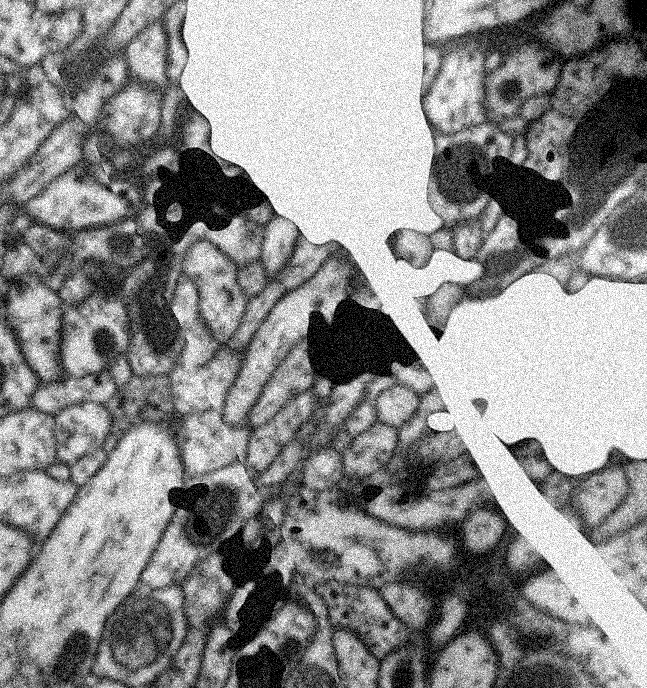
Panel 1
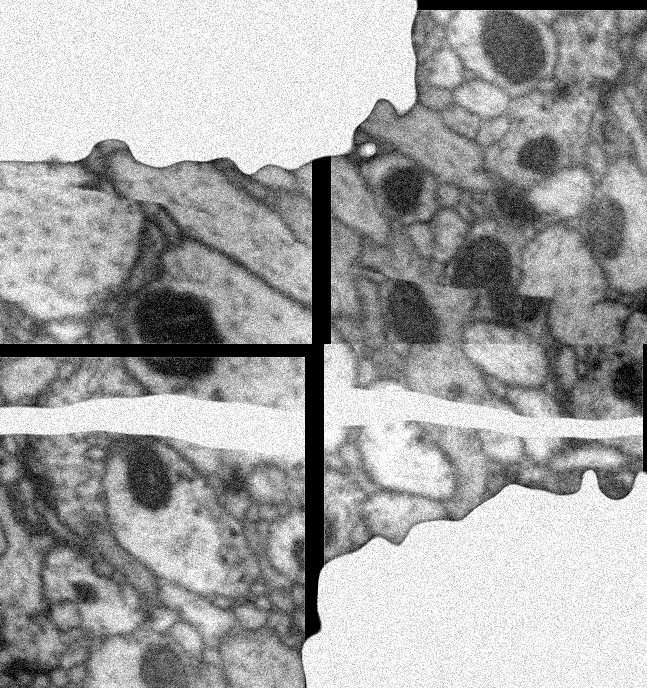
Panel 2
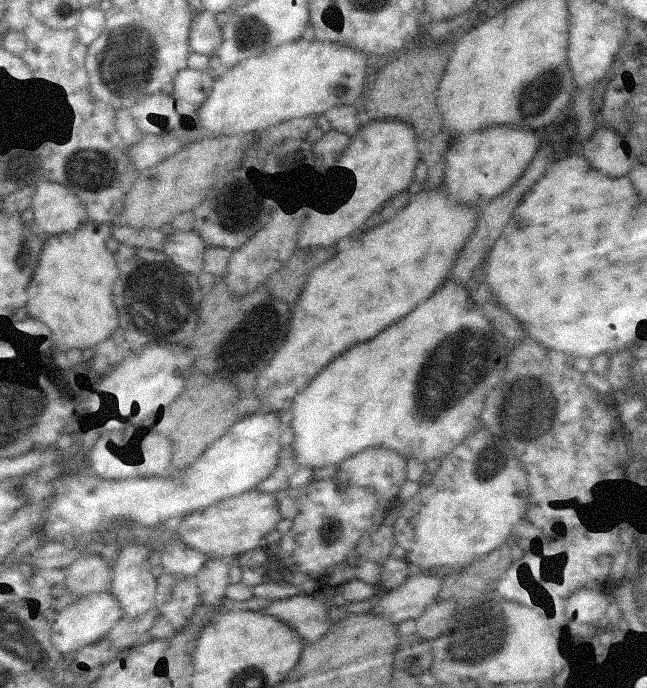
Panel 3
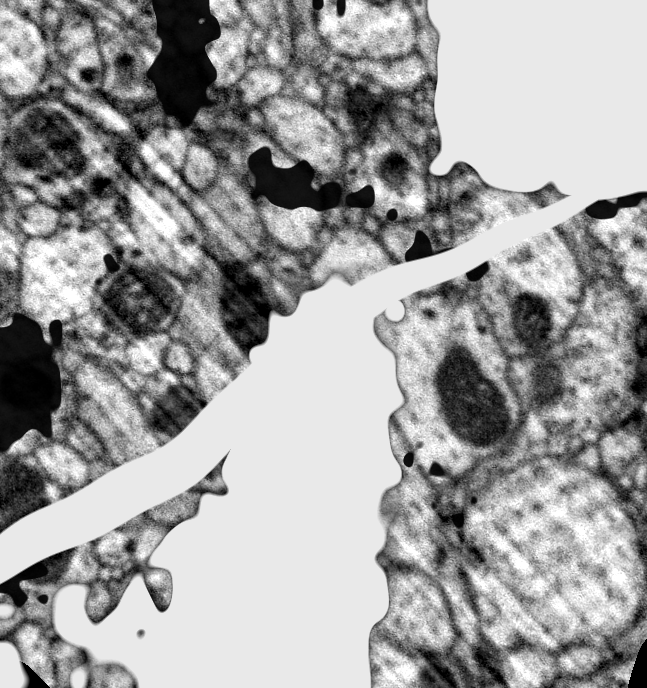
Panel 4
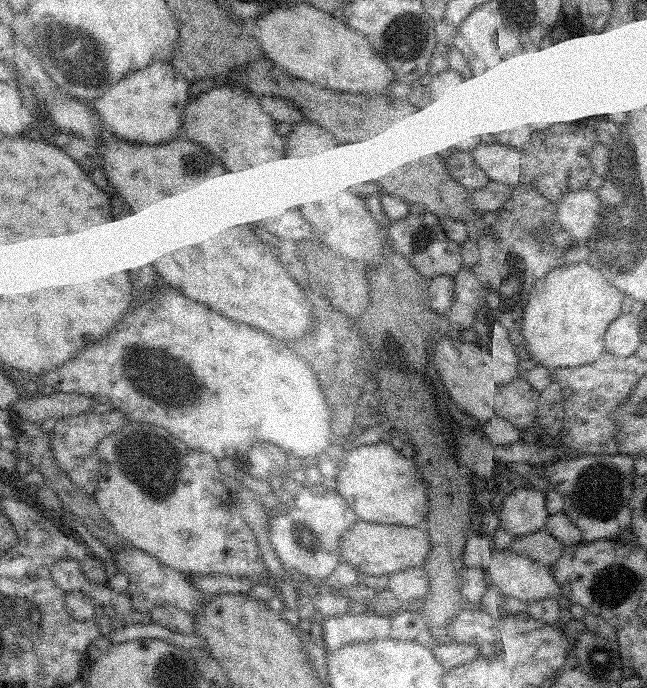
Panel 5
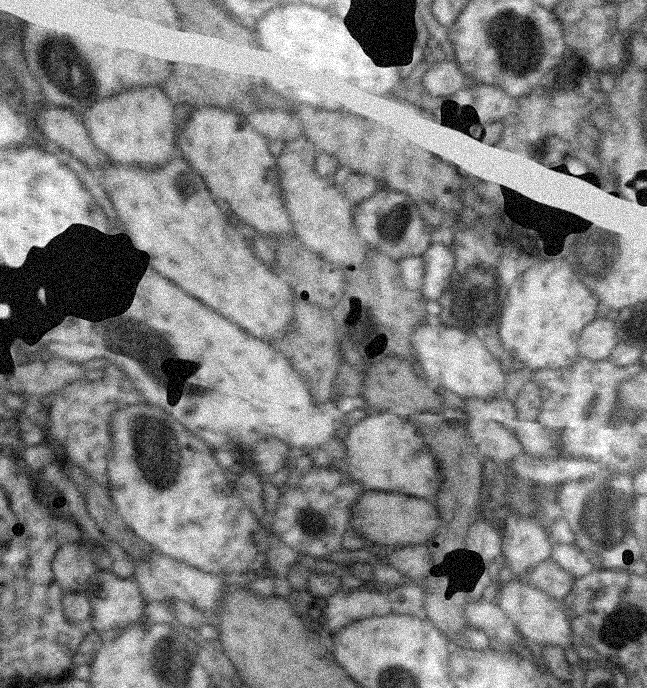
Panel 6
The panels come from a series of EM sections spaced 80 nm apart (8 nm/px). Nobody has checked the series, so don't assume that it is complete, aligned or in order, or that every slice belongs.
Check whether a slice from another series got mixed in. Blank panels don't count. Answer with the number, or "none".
1

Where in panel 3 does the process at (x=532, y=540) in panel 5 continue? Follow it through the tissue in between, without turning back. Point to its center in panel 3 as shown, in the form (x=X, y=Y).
(x=90, y=575)

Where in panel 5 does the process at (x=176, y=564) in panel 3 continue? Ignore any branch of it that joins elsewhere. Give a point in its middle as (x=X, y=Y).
(x=478, y=554)

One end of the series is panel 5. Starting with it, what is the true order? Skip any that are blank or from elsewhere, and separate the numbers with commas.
5, 6, 2, 4, 3

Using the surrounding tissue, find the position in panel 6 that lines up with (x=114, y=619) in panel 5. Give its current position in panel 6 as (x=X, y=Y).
(x=113, y=610)

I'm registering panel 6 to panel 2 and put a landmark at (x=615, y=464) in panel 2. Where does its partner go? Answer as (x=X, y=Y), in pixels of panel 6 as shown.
(x=611, y=478)

